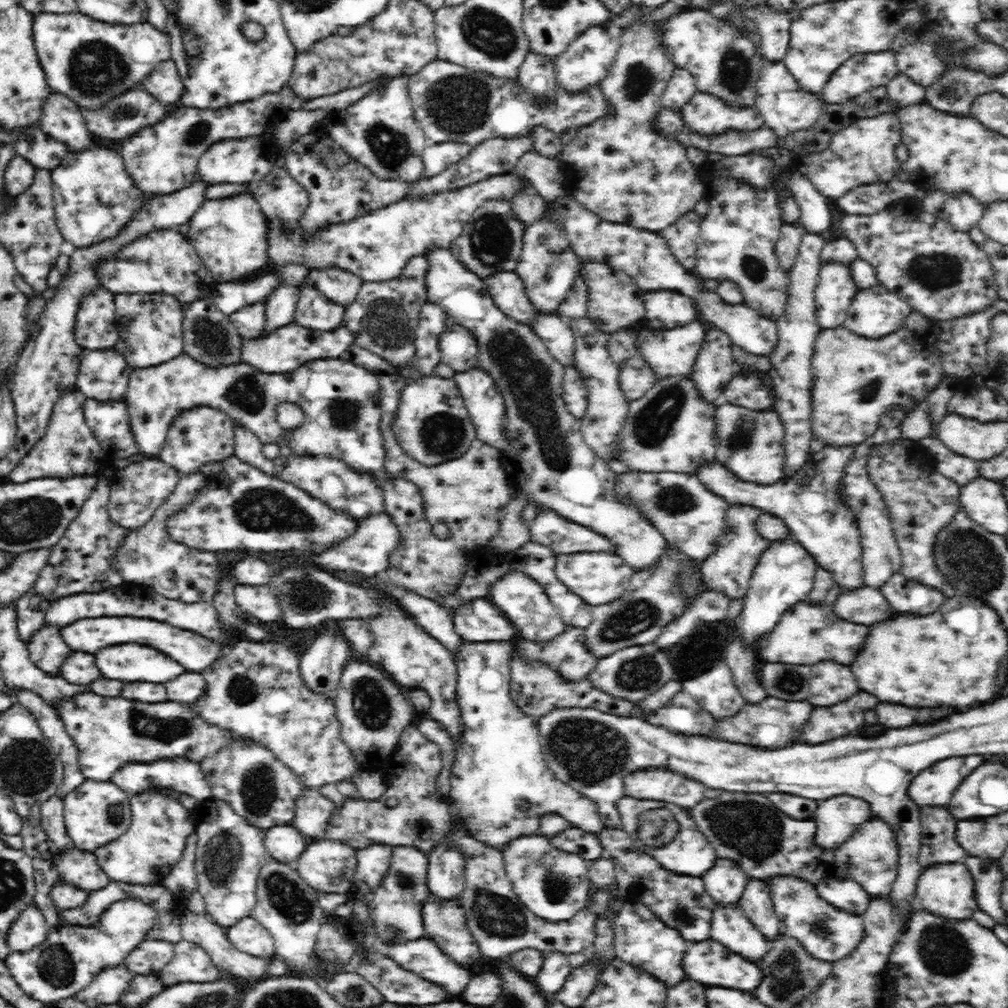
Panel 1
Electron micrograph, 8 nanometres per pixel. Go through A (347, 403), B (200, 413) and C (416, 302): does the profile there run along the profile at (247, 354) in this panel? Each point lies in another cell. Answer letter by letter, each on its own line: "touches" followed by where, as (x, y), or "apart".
A: touches (290, 370)
B: apart
C: touches (350, 330)

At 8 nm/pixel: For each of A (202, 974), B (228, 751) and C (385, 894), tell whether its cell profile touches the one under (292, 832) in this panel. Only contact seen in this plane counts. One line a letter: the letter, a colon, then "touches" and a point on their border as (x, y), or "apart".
A: apart
B: touches (277, 825)
C: apart

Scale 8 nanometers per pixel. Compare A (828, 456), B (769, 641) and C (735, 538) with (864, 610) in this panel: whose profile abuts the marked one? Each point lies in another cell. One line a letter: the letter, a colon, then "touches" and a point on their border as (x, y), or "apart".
A: touches (852, 590)
B: touches (846, 619)
C: apart

